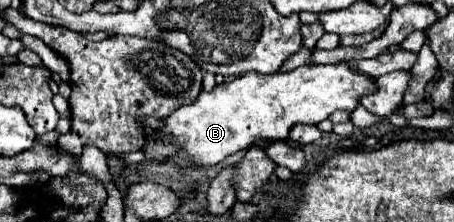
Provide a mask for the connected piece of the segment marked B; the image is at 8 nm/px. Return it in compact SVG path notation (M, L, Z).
M334 63L334 65L304 65L292 71L284 71L284 73L272 73L272 75L262 75L262 73L244 73L228 83L216 85L210 93L202 91L200 97L192 103L192 105L184 105L180 109L176 109L170 117L166 117L166 127L162 129L162 133L166 133L168 137L164 137L162 141L158 141L156 145L146 145L146 161L162 161L166 157L178 155L182 147L184 153L188 153L190 157L190 165L216 165L222 159L226 159L232 153L238 151L246 151L254 145L256 139L286 139L288 131L298 125L298 123L310 123L316 125L324 119L328 119L330 113L334 111L354 111L360 105L360 97L368 95L376 89L376 79L366 75L366 73L358 73L350 69L350 63Z

